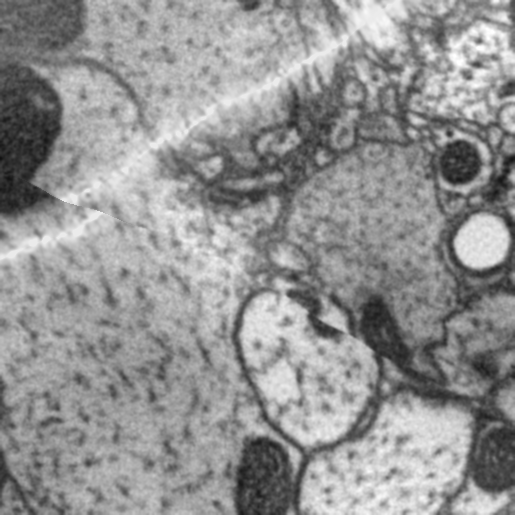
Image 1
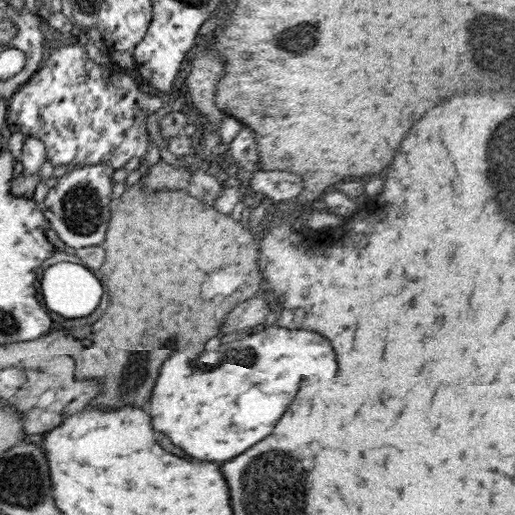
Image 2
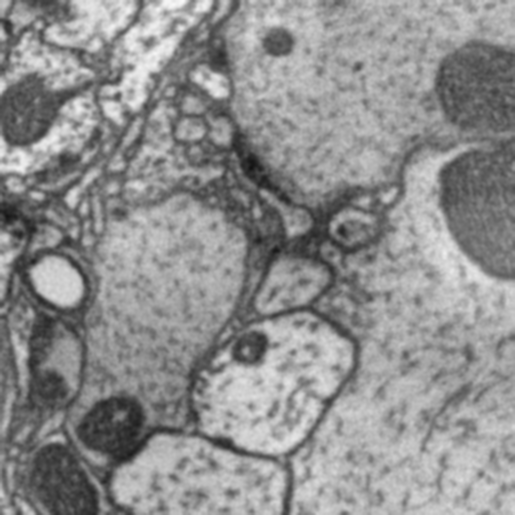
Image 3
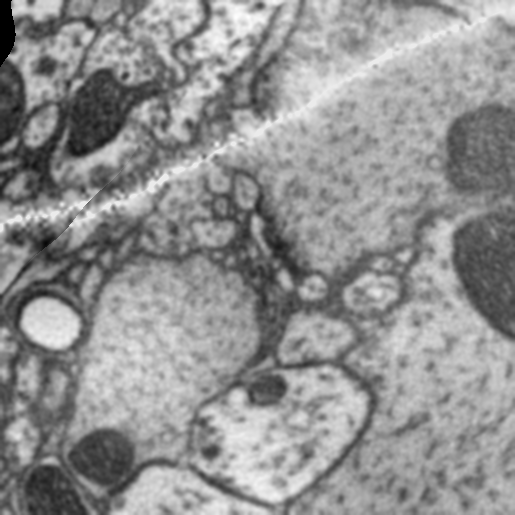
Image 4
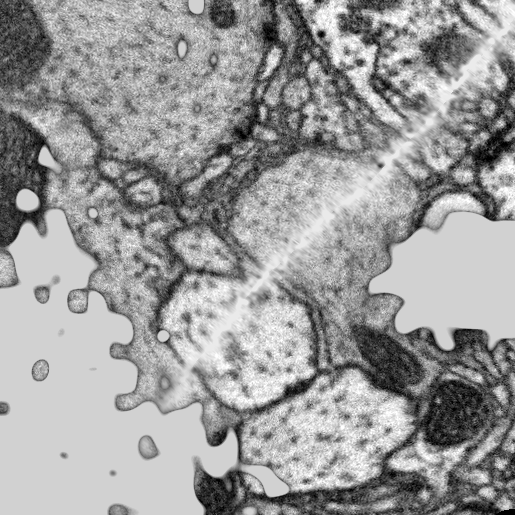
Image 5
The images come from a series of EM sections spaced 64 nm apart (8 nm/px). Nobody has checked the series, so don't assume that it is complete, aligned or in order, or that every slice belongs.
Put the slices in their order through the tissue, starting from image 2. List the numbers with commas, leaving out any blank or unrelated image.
2, 1, 5, 3, 4

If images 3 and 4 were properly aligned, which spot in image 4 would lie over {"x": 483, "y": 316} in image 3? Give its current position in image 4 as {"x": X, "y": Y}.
{"x": 491, "y": 371}

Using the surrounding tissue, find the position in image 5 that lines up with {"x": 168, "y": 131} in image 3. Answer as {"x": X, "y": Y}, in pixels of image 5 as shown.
{"x": 315, "y": 92}

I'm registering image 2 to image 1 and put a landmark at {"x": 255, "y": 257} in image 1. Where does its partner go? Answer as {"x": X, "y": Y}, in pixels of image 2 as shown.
{"x": 292, "y": 309}

